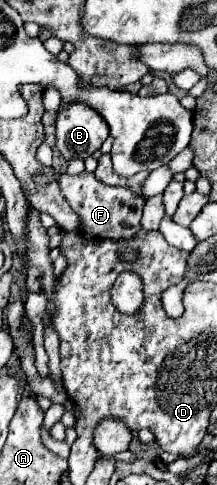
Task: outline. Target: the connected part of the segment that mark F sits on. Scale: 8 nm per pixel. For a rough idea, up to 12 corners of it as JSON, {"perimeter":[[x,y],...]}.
{"perimeter":[[86,170],[60,174],[84,236],[128,242],[146,202]]}

